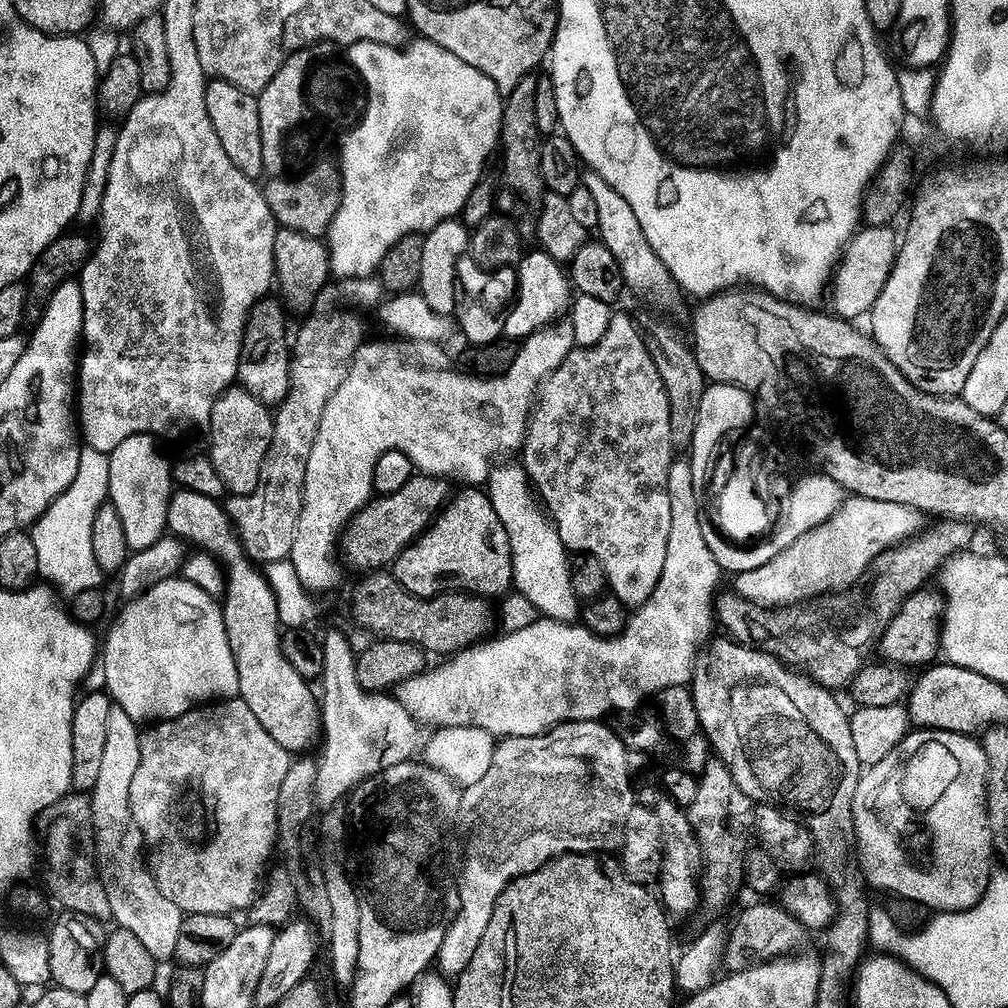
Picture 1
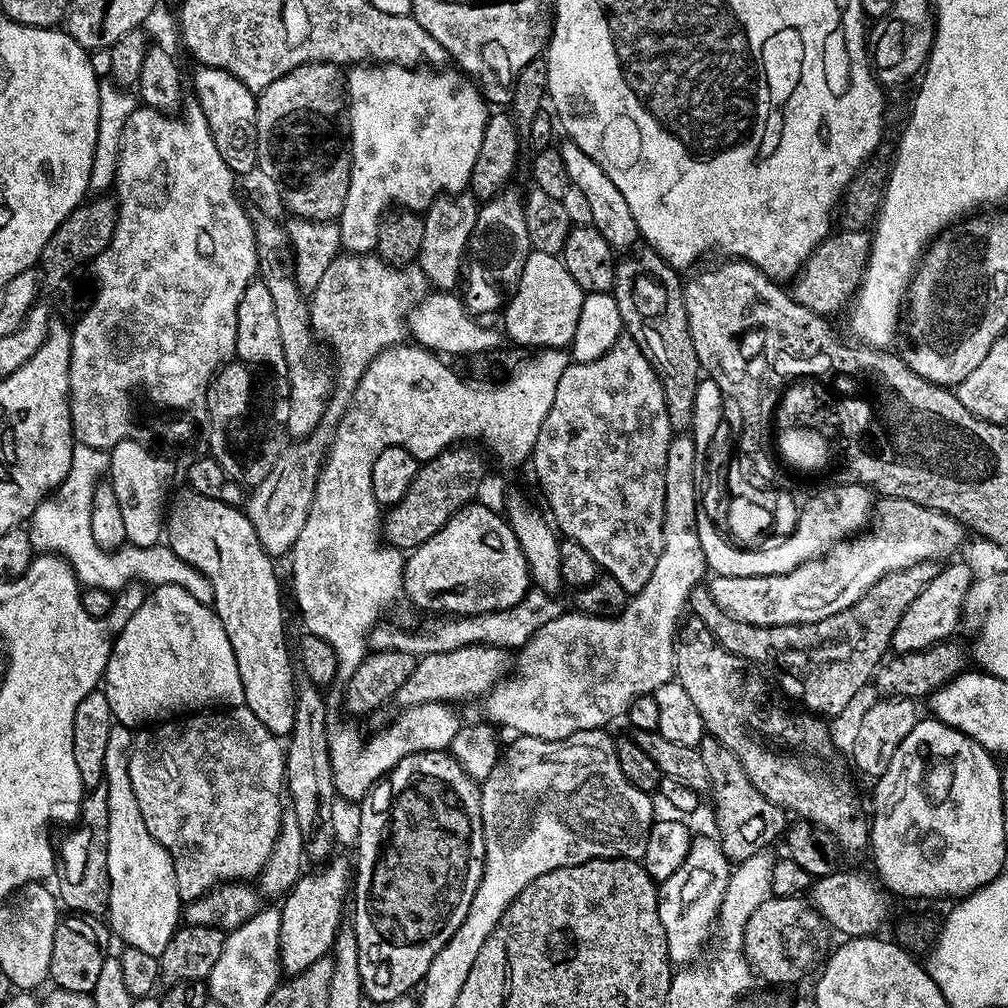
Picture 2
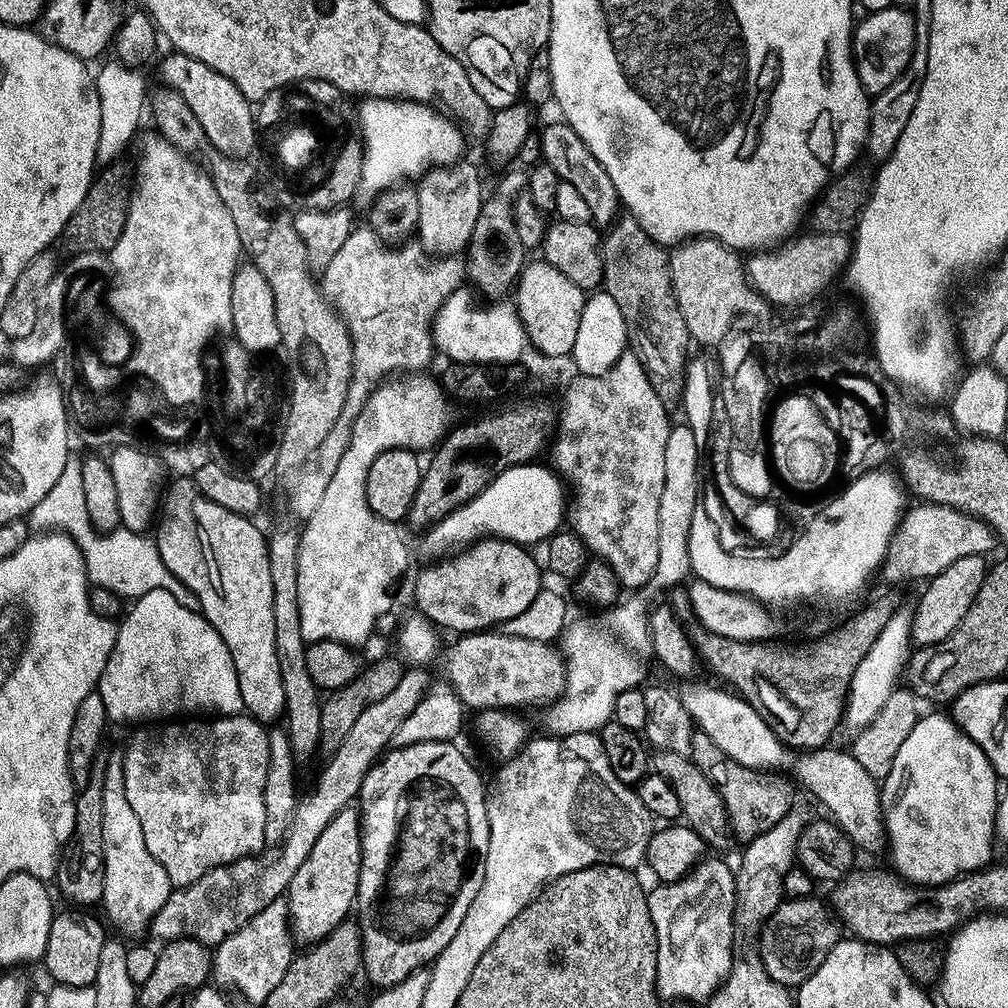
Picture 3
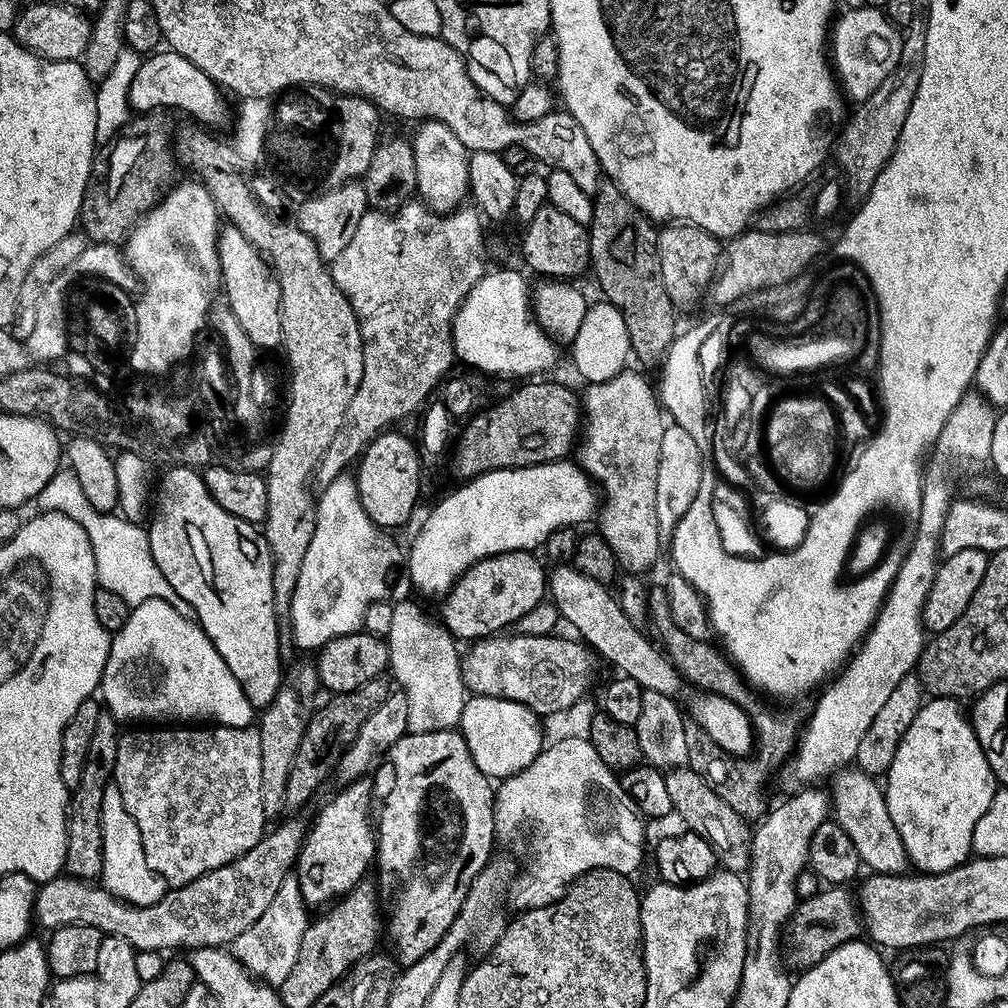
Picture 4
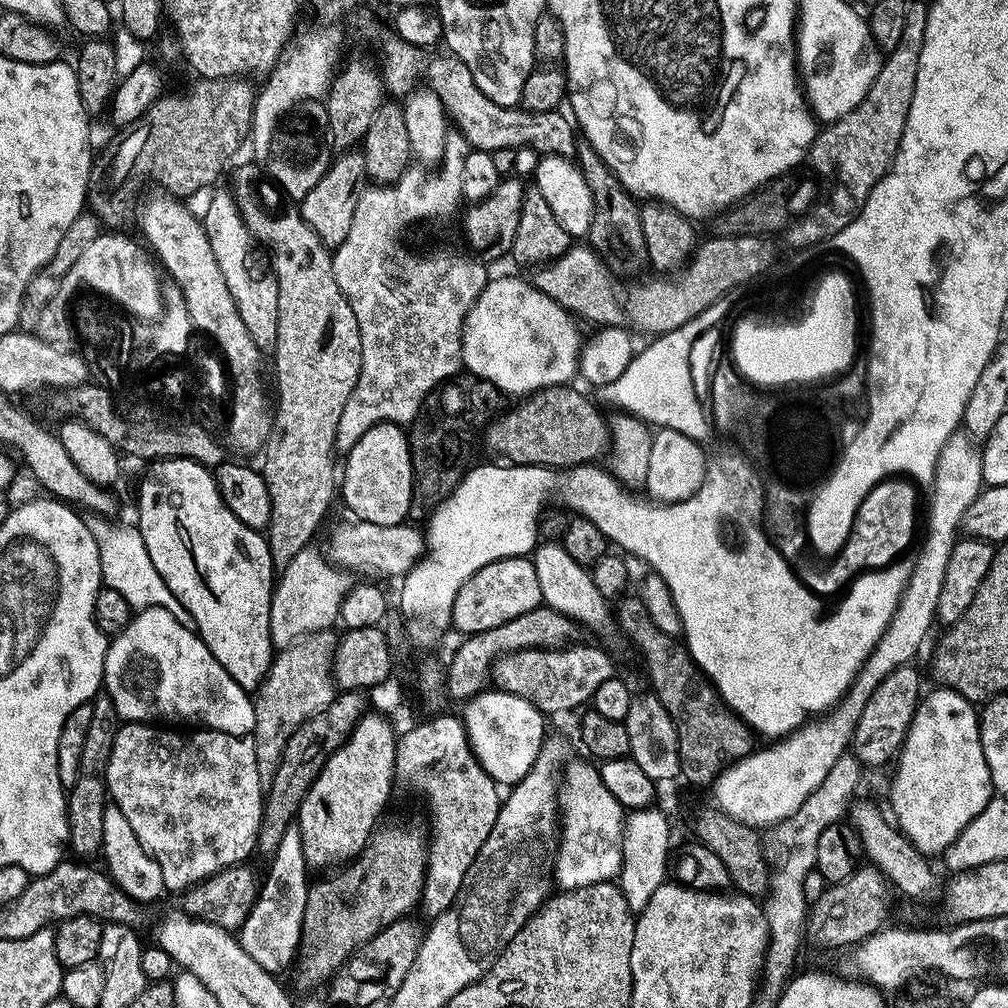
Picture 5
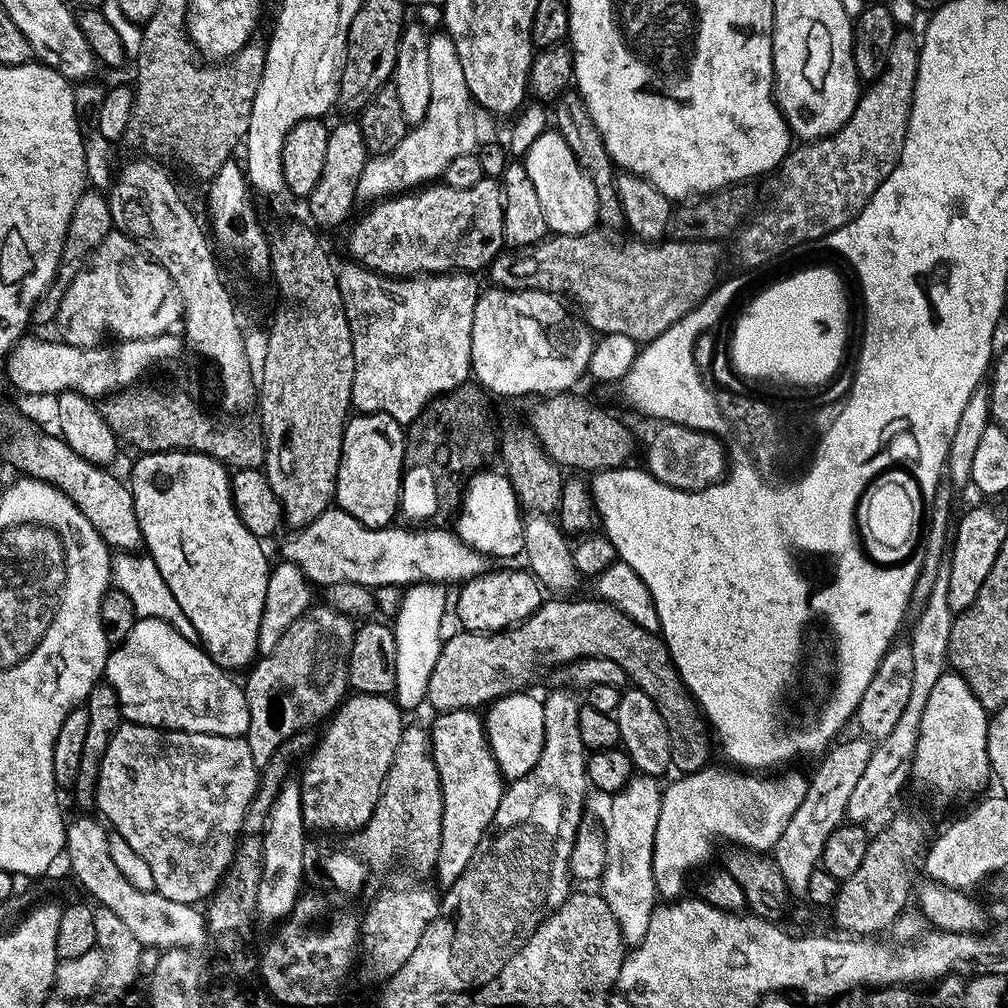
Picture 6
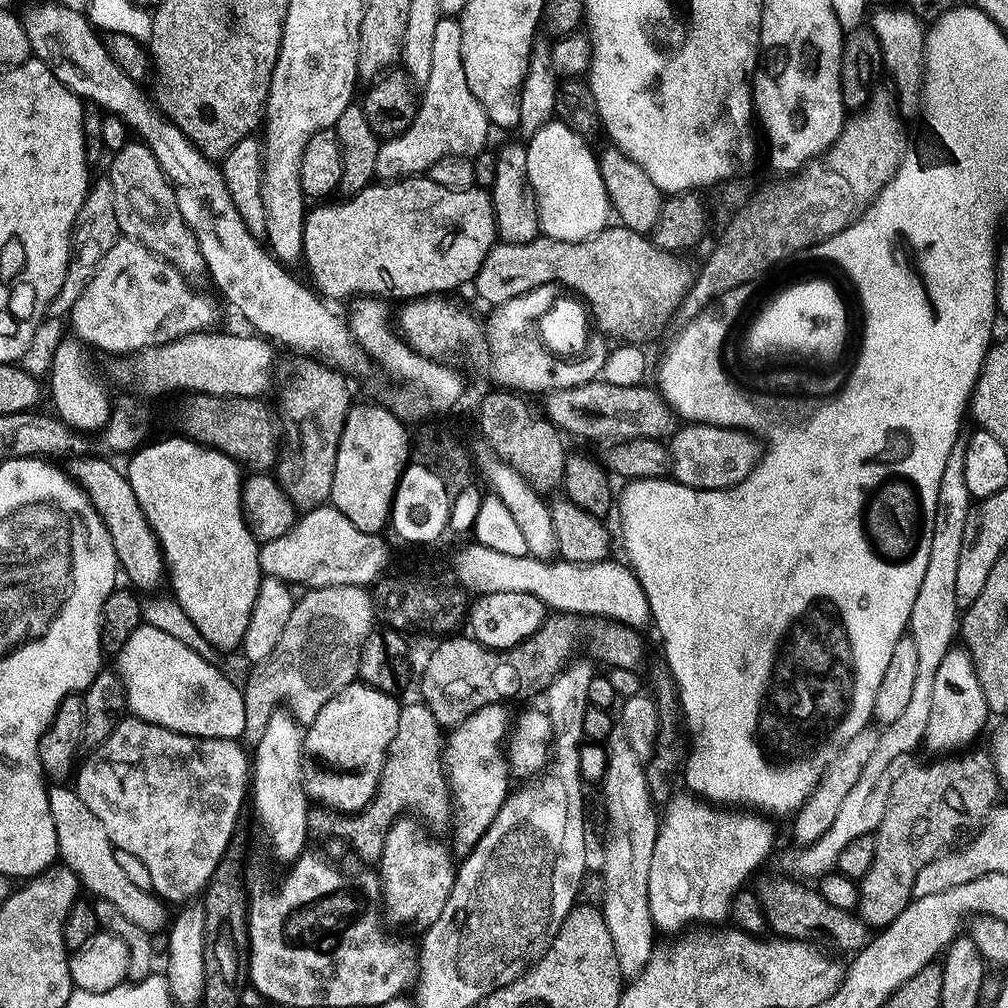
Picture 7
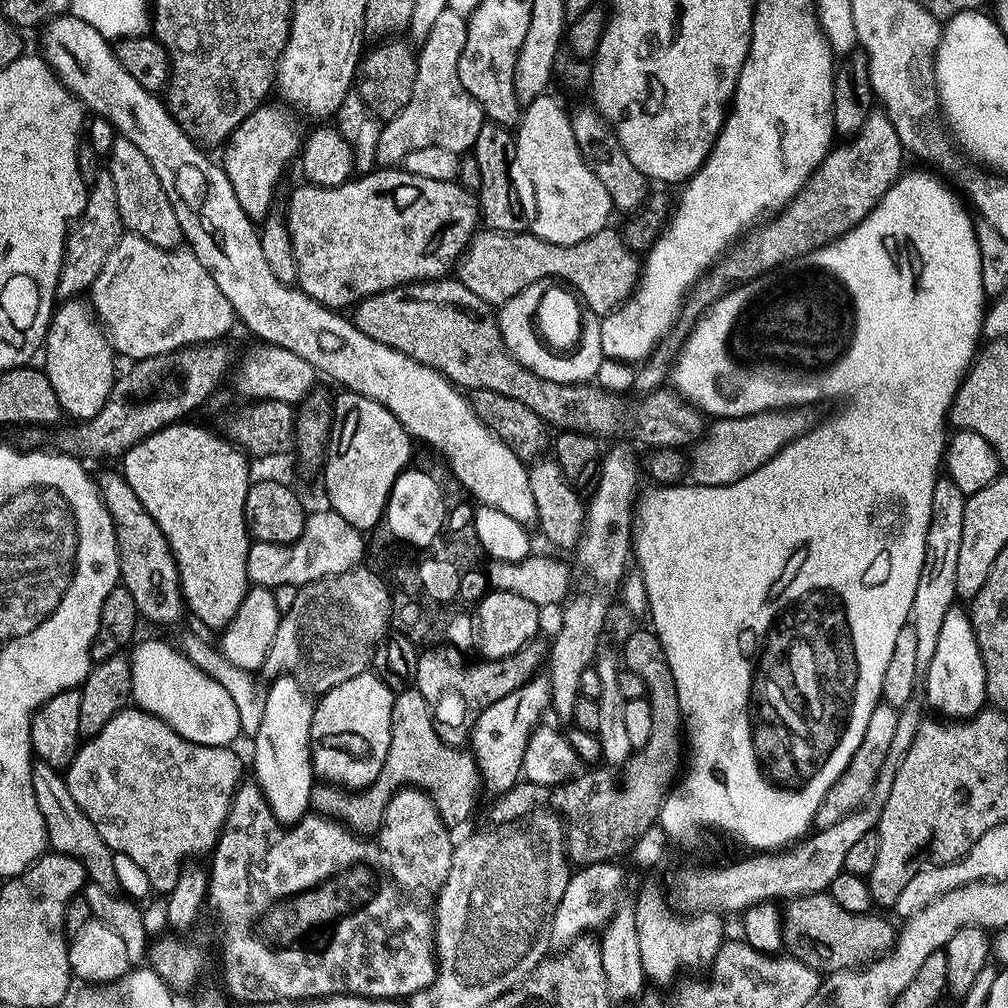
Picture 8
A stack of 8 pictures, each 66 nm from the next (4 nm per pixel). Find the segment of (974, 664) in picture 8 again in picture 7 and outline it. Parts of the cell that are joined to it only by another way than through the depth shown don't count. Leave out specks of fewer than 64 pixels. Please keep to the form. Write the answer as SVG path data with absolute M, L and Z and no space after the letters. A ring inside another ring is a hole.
M953 647L942 658L942 664L935 675L933 702L923 743L932 747L936 754L952 754L955 748L967 749L975 745L972 743L988 719L990 713L986 698L982 694L982 686L978 682L972 660L963 647Z

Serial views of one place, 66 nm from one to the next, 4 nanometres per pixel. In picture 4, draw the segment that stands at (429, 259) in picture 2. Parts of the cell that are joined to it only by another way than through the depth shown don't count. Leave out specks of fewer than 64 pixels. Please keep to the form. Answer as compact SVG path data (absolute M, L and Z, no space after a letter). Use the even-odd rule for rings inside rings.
M425 119L415 128L417 130L414 138L412 137L411 145L414 150L417 195L424 206L431 209L436 215L445 215L457 206L463 205L469 195L468 160L470 153L466 146L462 146L462 142L458 142L458 138L454 138L454 130L450 130L450 126L446 126L444 123Z

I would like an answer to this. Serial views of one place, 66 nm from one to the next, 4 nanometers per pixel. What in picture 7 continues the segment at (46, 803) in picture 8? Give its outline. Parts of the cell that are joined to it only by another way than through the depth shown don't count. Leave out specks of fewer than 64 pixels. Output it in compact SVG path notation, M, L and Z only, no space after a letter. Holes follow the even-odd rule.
M64 784L49 787L48 801L54 821L57 855L63 865L78 877L81 887L97 899L111 902L127 919L149 934L161 931L167 923L165 903L151 891L134 885L119 865L116 851L90 808L82 802L75 789Z

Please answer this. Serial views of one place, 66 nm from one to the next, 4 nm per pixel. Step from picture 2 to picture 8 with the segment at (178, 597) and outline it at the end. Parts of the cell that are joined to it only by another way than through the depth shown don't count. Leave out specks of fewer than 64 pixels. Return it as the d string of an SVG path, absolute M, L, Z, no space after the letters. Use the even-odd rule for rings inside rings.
M144 640L138 644L130 652L135 707L158 717L182 738L195 744L226 748L241 739L234 698L230 698L214 678L207 676L195 659L185 656L179 647L172 645L171 648L164 640Z

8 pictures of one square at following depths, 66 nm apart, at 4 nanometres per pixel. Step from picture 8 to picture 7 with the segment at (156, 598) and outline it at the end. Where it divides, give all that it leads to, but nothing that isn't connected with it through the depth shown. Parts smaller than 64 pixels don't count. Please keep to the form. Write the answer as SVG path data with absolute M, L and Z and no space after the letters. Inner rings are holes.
M89 454L69 459L66 471L76 485L88 496L92 509L100 515L108 528L110 542L114 546L116 563L128 575L127 583L133 589L156 588L166 580L164 551L160 548L158 538L146 518L142 514L142 506L138 506L138 497L134 495L134 486L130 486L127 475L120 472L112 464L111 459Z

